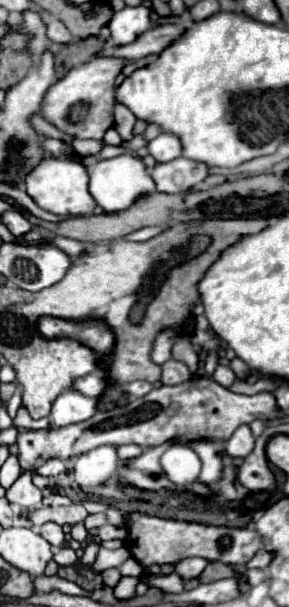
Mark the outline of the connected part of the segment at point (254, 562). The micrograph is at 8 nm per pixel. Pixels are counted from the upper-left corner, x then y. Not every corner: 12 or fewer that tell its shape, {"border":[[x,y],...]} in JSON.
{"border":[[267,551],[255,553],[247,563],[249,569],[265,569],[271,563],[271,553]]}

